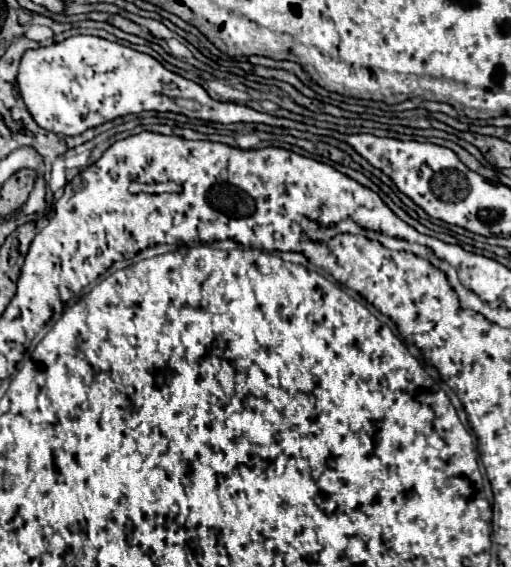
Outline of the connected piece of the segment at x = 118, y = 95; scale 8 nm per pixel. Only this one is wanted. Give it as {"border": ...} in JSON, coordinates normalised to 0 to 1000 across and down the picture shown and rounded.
{"border":[[[153,60],[98,81],[51,88],[39,106],[31,148],[70,219],[121,240],[160,236],[164,229],[231,205],[274,201],[282,194],[348,198],[368,208],[395,208],[431,219],[513,215],[524,222],[591,229],[587,215],[528,205],[477,183],[415,176],[391,148],[325,123],[297,99],[192,63]]]}

